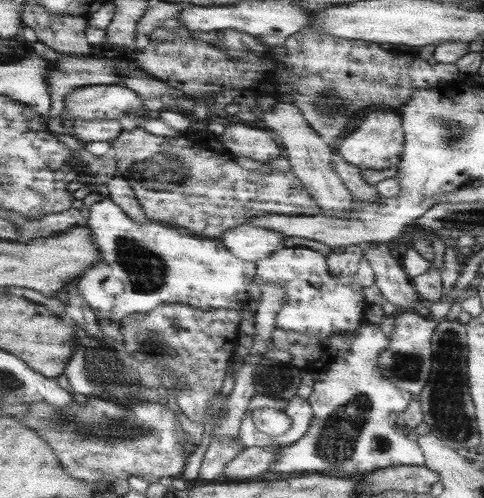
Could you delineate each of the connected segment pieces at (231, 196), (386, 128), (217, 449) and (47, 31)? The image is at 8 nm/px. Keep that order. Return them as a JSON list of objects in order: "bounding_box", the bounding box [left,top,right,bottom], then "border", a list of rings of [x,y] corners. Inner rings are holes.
[{"bounding_box":[109,126,319,239],"border":[[[136,126],[130,130],[121,129],[109,143],[117,174],[132,188],[148,220],[171,224],[187,234],[217,239],[225,230],[262,214],[319,214],[319,208],[290,170],[258,173],[243,169],[208,130],[185,130],[178,137],[169,138],[150,134],[142,126]]]},{"bounding_box":[334,112,403,169],"border":[[[369,112],[355,130],[341,138],[334,151],[345,162],[358,169],[390,169],[399,162],[403,141],[399,116],[395,116],[395,112]]]},{"bounding_box":[197,436,244,482],"border":[[[211,436],[209,446],[203,454],[203,461],[201,462],[197,478],[210,482],[218,481],[221,476],[223,467],[237,457],[244,447],[239,442],[229,442],[229,444],[221,444],[219,440],[215,440]]]},{"bounding_box":[21,2,90,57],"border":[[[23,2],[21,21],[31,28],[37,41],[49,46],[59,57],[88,57],[90,44],[85,41],[86,19],[65,13],[50,13],[43,5]]]}]

